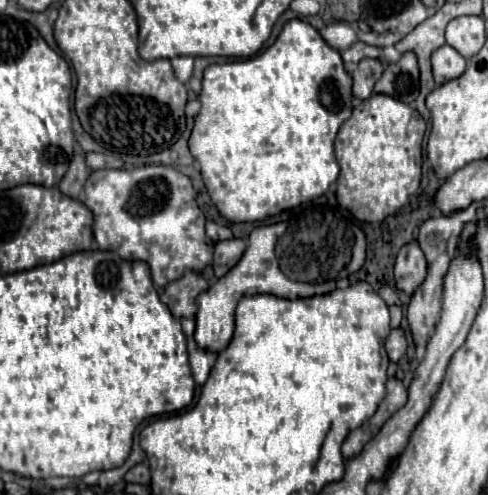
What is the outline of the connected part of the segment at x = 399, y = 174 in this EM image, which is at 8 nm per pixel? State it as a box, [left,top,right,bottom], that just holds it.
[335,94,425,222]

